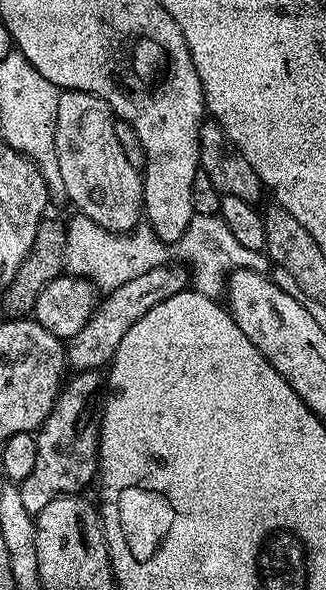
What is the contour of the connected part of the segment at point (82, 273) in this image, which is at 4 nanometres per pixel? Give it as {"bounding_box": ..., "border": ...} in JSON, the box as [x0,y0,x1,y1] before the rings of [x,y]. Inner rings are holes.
{"bounding_box":[65,213,272,300],"border":[[[221,213],[195,214],[188,228],[177,235],[178,243],[175,246],[166,247],[158,238],[161,237],[149,228],[112,234],[90,218],[74,216],[74,219],[66,222],[65,269],[76,278],[86,278],[99,291],[109,292],[120,288],[120,284],[128,284],[128,280],[135,276],[144,276],[144,272],[152,272],[157,266],[167,265],[171,261],[169,258],[178,257],[190,265],[188,274],[193,289],[218,300],[225,295],[227,281],[234,271],[266,272],[272,266],[263,251],[244,248],[244,244],[238,243],[236,236],[232,236],[232,231],[228,229],[228,224],[224,224]]]}

